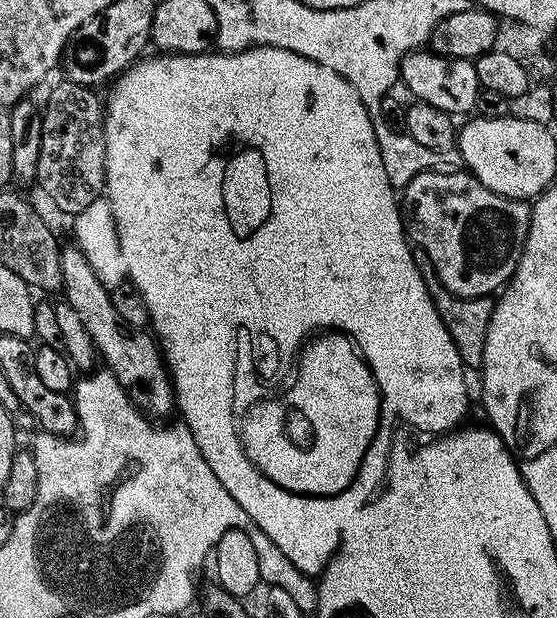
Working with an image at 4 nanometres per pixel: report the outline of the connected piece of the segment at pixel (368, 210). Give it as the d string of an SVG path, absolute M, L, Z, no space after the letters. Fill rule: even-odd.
M249 48L245 52L231 52L228 54L204 54L204 55L170 55L154 54L155 56L141 58L128 71L124 71L116 77L112 85L113 93L107 98L107 111L104 113L105 150L106 150L106 176L107 201L114 214L114 225L117 228L119 246L122 248L122 258L125 263L125 275L128 283L138 288L143 294L143 302L147 302L149 319L152 331L159 341L159 347L167 361L167 367L172 376L173 387L177 393L177 408L185 415L184 427L195 438L207 466L215 470L215 478L227 486L227 494L247 510L252 522L262 532L271 538L275 544L290 560L291 565L297 567L300 572L310 578L317 578L325 571L325 567L342 548L341 539L343 529L349 520L353 520L353 512L357 508L367 506L370 500L378 495L379 489L384 485L389 470L389 461L395 452L393 444L393 431L397 423L408 412L413 412L417 404L421 404L421 412L413 416L413 424L417 428L430 428L431 431L441 434L452 434L466 423L465 415L469 412L469 380L467 369L431 294L427 290L427 282L423 282L423 274L419 274L417 257L414 245L411 243L406 230L405 218L401 215L399 192L393 188L388 180L388 172L383 166L383 158L380 157L377 135L373 129L374 117L369 117L365 109L366 101L358 92L349 85L335 70L327 70L314 60L303 58L291 50L279 50L278 48ZM361 348L373 348L373 372L361 353Z

